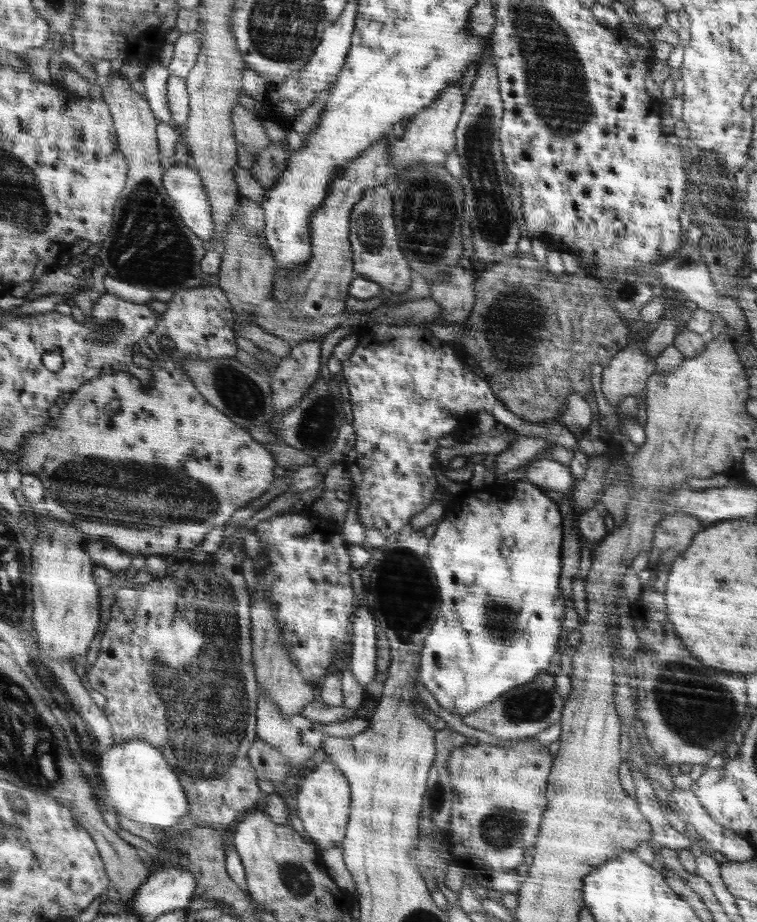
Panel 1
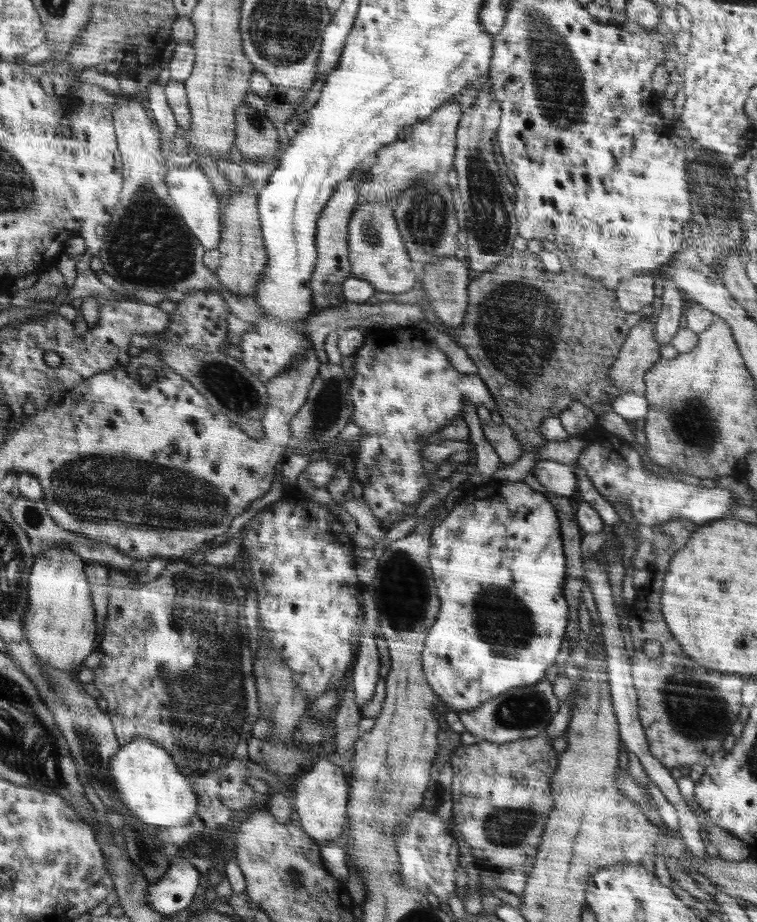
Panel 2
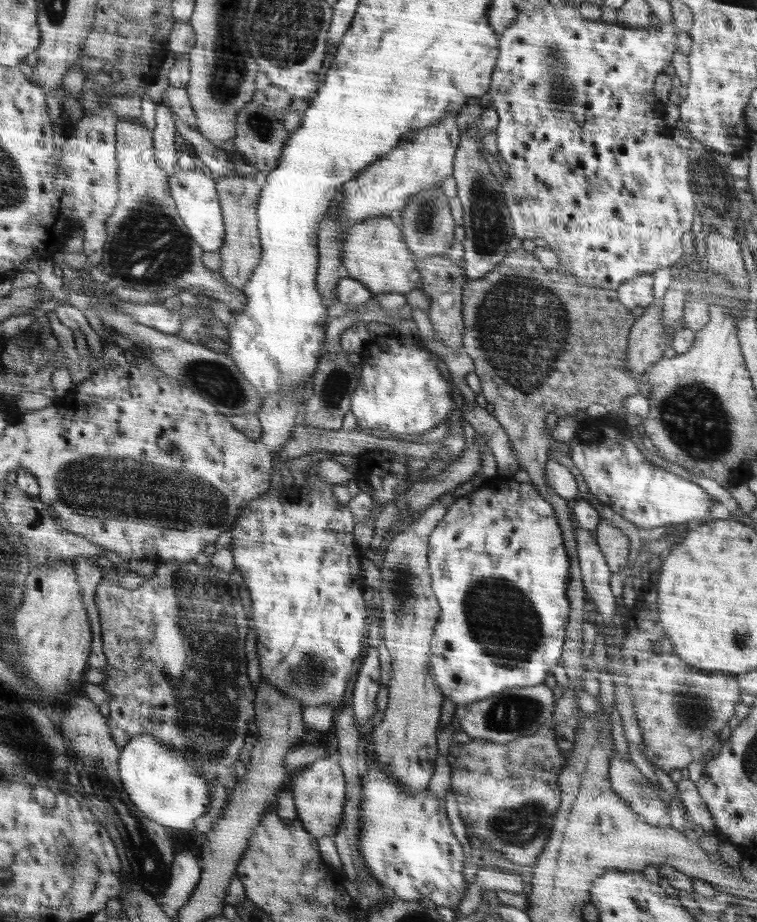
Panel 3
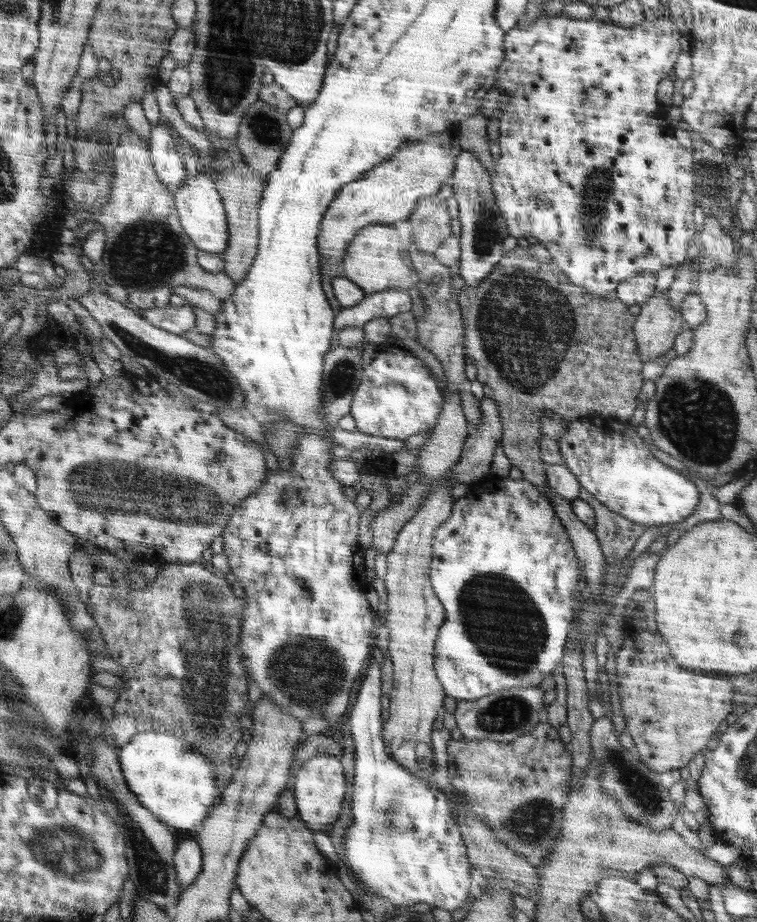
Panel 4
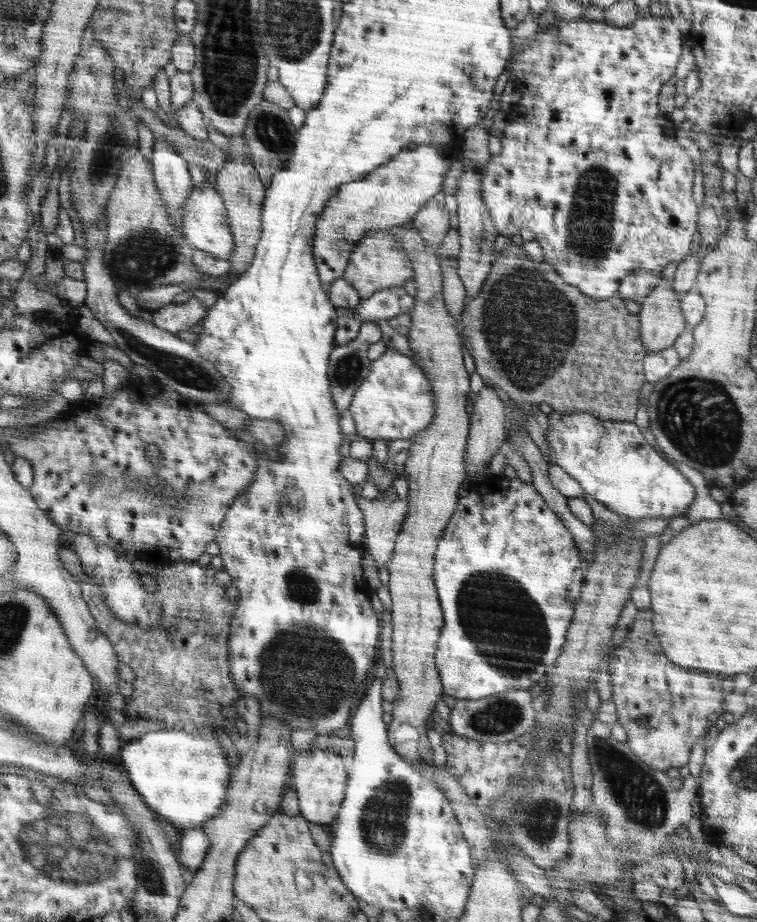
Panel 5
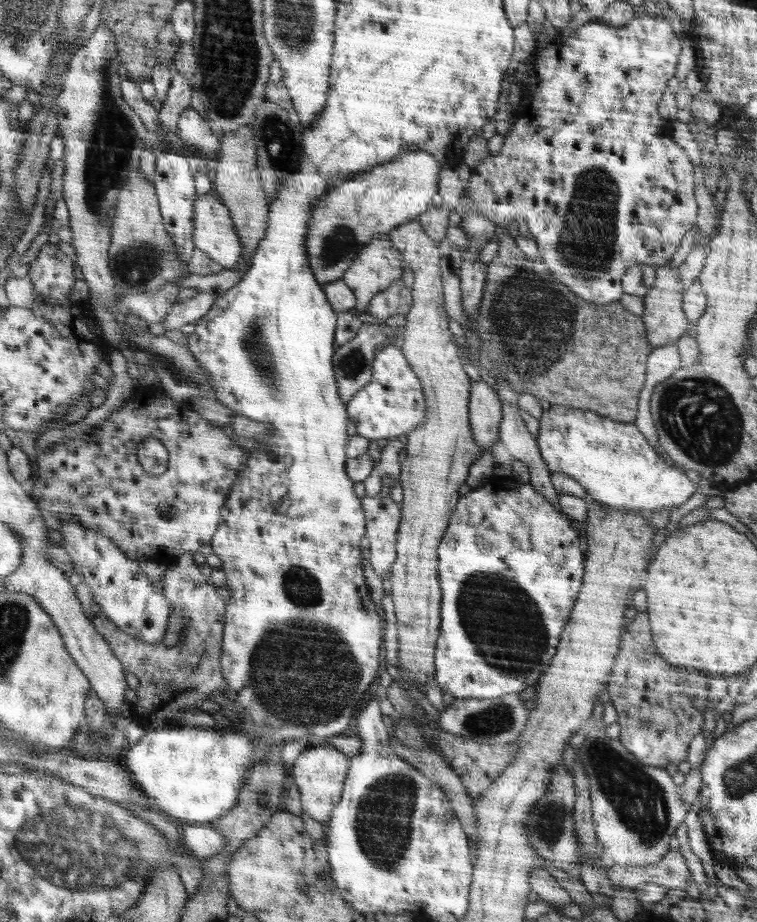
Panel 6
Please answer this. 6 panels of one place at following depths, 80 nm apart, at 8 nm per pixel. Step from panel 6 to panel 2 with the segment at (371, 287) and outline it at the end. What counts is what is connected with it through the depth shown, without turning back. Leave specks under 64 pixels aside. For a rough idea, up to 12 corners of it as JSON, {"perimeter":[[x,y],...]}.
{"perimeter":[[390,204],[350,217],[352,276],[392,294],[421,273]]}

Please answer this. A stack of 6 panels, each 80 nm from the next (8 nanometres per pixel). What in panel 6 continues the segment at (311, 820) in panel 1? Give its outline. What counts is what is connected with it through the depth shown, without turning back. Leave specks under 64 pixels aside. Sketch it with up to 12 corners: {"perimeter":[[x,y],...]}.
{"perimeter":[[323,741],[291,769],[303,812],[326,825],[342,800],[346,754]]}

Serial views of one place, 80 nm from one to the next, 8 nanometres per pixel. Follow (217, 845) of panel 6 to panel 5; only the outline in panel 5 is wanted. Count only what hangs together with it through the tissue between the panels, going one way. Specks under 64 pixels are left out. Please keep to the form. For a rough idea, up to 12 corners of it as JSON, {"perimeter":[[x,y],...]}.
{"perimeter":[[201,827],[183,830],[179,858],[196,874],[208,849]]}

